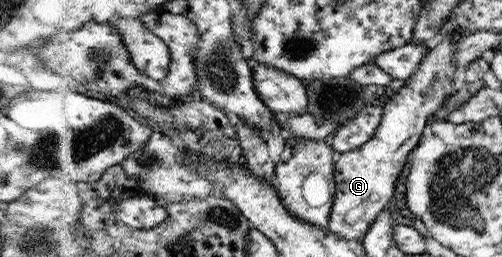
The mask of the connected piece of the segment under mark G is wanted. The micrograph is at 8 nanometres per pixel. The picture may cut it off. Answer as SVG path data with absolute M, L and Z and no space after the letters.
M448 33L441 43L429 49L416 73L382 108L383 119L372 139L351 152L341 153L342 157L334 167L335 201L326 227L330 233L348 241L366 236L371 224L375 223L376 215L393 201L396 181L422 137L428 113L434 115L434 111L446 103L446 87L453 83L452 73L454 68L458 68L452 63L452 54L457 51L462 38L464 35Z

